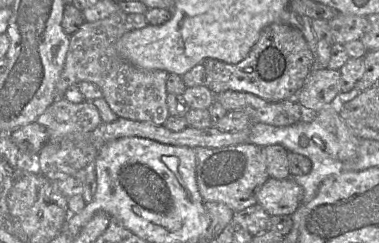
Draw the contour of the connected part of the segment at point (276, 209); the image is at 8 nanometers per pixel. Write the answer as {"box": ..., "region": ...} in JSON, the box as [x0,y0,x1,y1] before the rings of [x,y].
{"box":[257,177,304,215],"region":[[[269,177],[257,194],[257,203],[270,215],[292,215],[304,196],[302,187],[292,178]]]}

